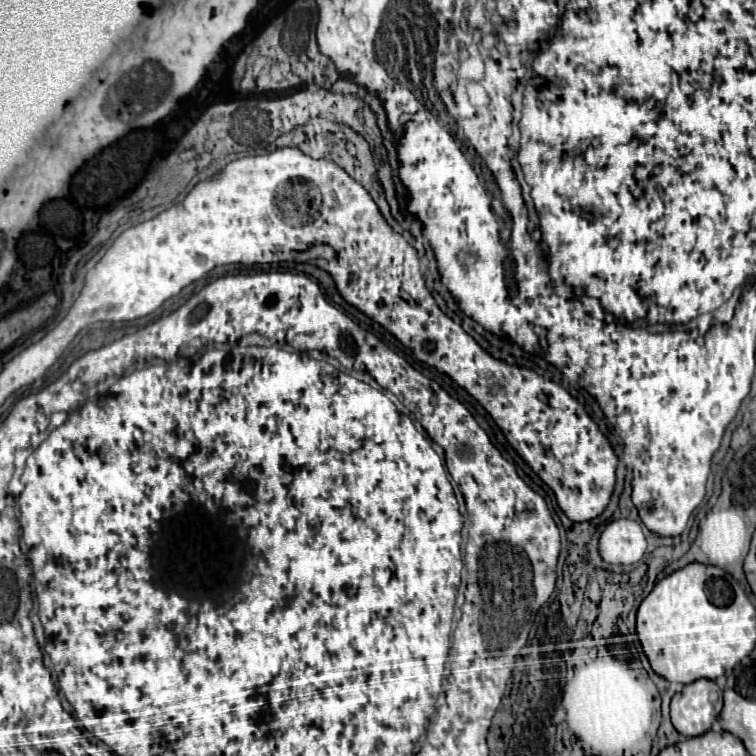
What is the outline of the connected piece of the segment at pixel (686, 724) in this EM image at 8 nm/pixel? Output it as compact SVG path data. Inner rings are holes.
M701 679L701 681L685 685L683 691L673 695L673 699L671 699L671 721L673 721L673 727L685 737L697 737L697 735L707 733L711 729L713 721L717 719L719 711L721 711L721 705L723 705L721 697L723 697L723 691L711 679Z

